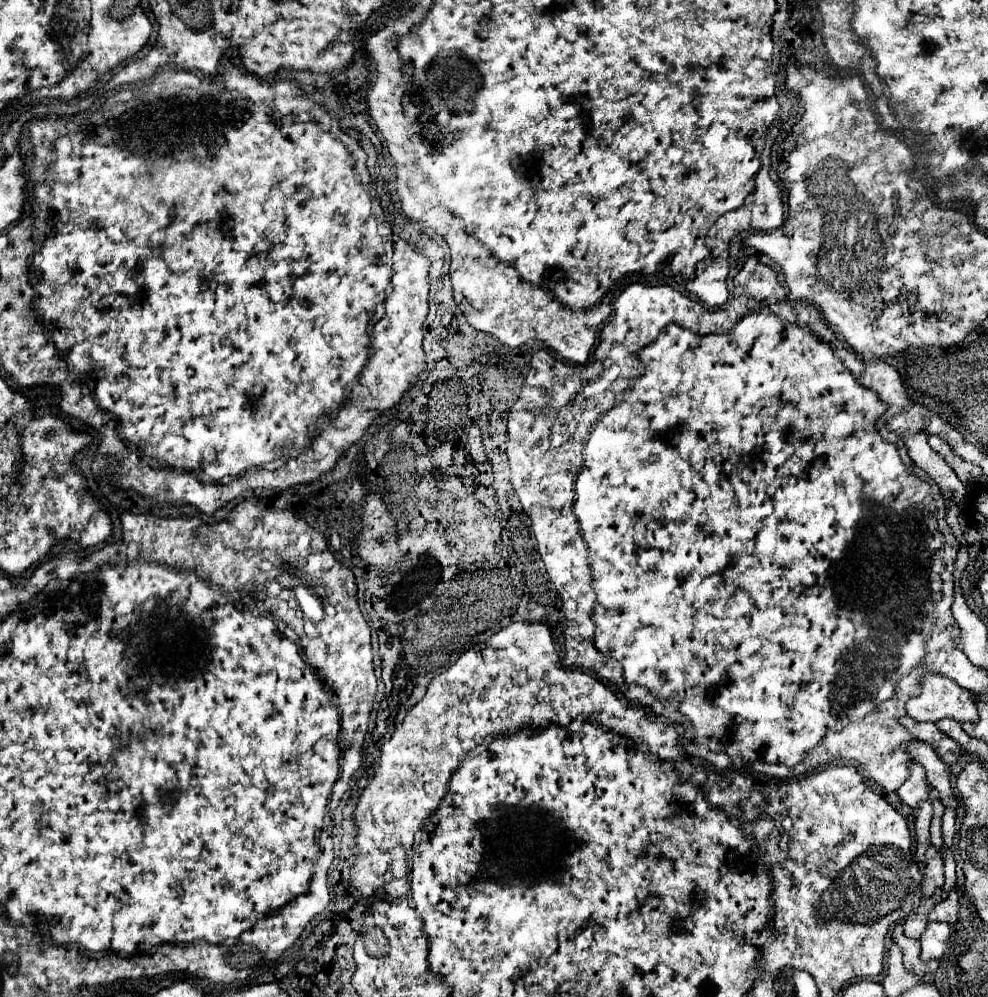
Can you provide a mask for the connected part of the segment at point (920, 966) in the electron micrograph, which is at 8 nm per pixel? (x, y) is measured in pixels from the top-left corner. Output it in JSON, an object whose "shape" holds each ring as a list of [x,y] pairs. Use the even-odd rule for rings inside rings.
{"shape":[[[897,923],[895,929],[893,929],[893,941],[899,945],[899,949],[903,951],[903,963],[905,967],[911,971],[911,973],[933,973],[937,967],[939,967],[939,961],[933,959],[929,963],[921,961],[921,945],[917,939],[909,939],[905,937],[903,933],[903,923]]]}

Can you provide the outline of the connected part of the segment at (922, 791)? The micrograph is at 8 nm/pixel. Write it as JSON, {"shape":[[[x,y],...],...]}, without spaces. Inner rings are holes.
{"shape":[[[909,763],[909,779],[897,789],[897,795],[909,807],[917,807],[919,801],[927,799],[927,791],[929,785],[923,775],[923,767],[919,767],[919,763]]]}

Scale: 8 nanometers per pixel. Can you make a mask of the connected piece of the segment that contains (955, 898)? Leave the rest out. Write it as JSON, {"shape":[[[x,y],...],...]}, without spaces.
{"shape":[[[953,889],[943,901],[939,901],[933,911],[929,913],[929,921],[945,921],[953,925],[957,921],[957,911],[959,911],[959,895]]]}

